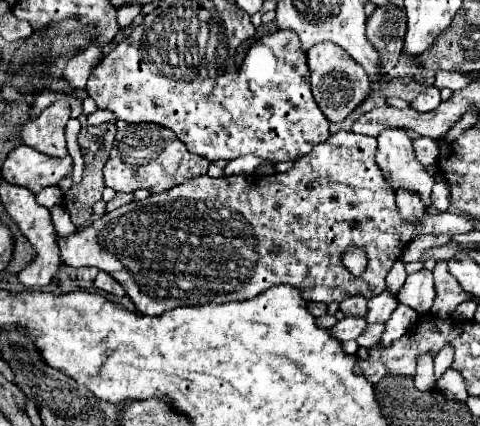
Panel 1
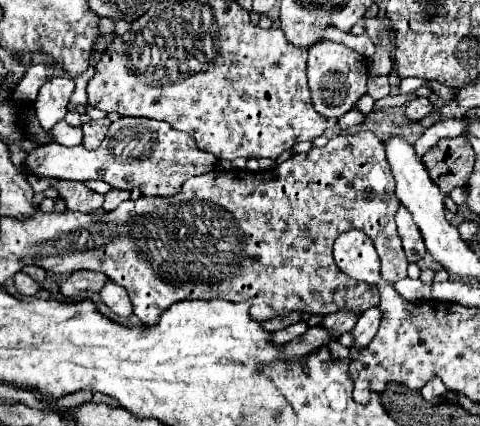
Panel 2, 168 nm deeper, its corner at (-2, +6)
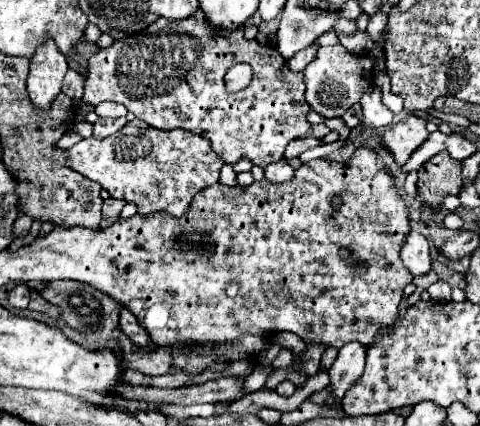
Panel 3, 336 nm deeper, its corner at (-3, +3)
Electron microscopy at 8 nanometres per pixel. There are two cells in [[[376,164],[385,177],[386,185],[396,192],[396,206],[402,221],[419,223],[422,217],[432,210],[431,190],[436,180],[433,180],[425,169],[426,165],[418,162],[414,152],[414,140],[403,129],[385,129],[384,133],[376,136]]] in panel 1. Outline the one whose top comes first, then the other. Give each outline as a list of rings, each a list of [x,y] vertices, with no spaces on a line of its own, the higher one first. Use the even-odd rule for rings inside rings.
[[[385,129],[384,133],[376,136],[378,148],[376,150],[376,164],[385,177],[386,185],[394,192],[408,192],[414,194],[424,205],[424,208],[432,210],[431,190],[436,180],[433,180],[425,169],[426,165],[418,162],[414,152],[414,140],[403,129]]]
[[[396,192],[396,206],[402,221],[407,223],[419,223],[428,212],[418,197],[408,192]]]

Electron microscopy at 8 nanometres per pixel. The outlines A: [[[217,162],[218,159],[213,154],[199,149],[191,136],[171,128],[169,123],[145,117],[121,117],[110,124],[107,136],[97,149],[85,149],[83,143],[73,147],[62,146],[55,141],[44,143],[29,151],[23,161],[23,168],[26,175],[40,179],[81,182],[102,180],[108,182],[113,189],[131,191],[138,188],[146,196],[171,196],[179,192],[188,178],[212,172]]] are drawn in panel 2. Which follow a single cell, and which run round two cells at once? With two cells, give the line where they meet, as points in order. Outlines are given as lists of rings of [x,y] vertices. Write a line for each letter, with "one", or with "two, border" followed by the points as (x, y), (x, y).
A: one

